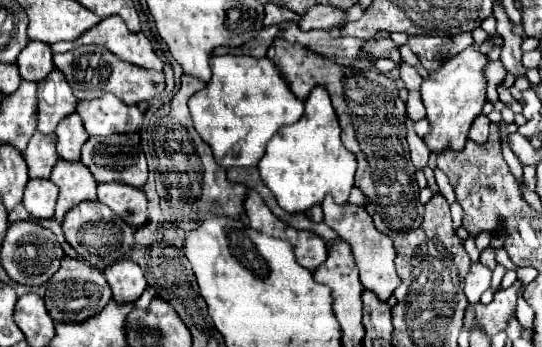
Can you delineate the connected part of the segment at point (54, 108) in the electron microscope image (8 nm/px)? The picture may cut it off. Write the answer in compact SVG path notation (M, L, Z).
M52 70L44 80L42 98L38 102L38 130L42 134L52 134L58 120L76 110L78 100L74 100L72 88L60 70Z

